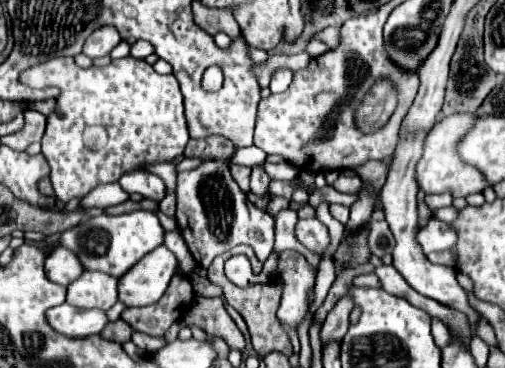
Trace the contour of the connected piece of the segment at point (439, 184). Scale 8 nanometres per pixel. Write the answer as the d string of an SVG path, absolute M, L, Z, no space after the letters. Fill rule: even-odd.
M448 116L436 122L436 126L426 134L424 152L416 166L416 182L424 194L448 192L454 198L458 198L458 196L482 192L486 188L482 174L476 168L470 168L468 164L464 164L460 156L454 152L454 144L462 138L462 134L466 134L466 128L470 128L472 122L474 122L474 116Z

